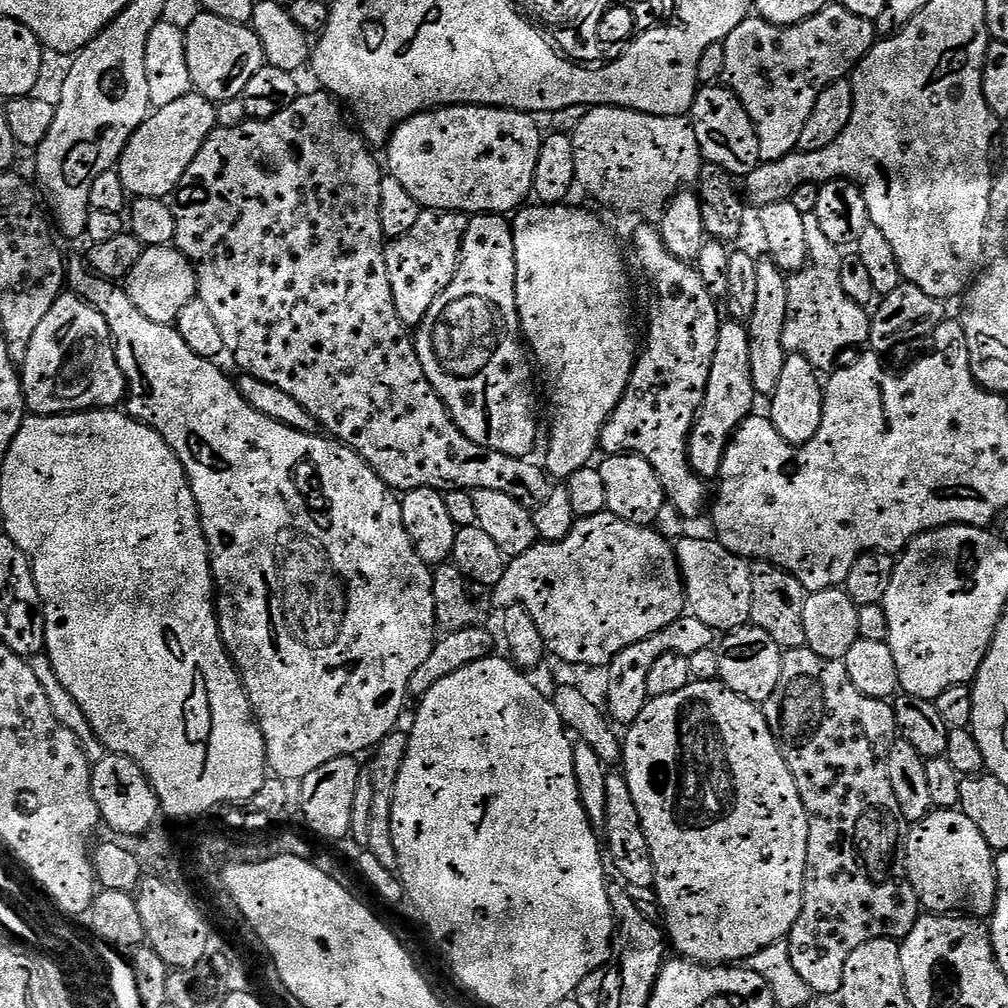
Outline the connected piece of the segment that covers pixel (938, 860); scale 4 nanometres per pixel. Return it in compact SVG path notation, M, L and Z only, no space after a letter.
M933 810L924 820L911 825L908 834L908 877L921 905L932 914L971 914L976 918L991 917L996 907L996 861L994 849L982 838L982 830L959 810Z

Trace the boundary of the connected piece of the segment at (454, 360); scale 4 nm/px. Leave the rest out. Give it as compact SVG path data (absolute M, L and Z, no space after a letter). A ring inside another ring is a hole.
M476 214L469 219L460 251L460 265L456 268L450 286L446 286L446 290L434 298L434 306L426 310L426 318L415 329L414 343L418 362L422 362L426 378L444 400L449 414L466 438L511 456L526 456L533 451L531 448L536 444L536 416L532 413L534 364L529 349L522 343L520 315L516 309L514 234L511 223L503 215ZM480 296L492 296L492 300L483 304ZM484 308L500 316L500 320L496 320L488 332L480 332L480 316L484 316Z

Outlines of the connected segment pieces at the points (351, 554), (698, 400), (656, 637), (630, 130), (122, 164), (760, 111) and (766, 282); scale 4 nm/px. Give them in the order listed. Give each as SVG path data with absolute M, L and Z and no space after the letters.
M69 259L66 264L66 284L75 295L94 305L110 326L118 366L122 366L122 374L128 380L128 415L142 424L149 424L172 447L174 454L182 462L184 473L188 475L200 511L208 554L212 557L214 599L220 622L220 636L228 655L240 671L240 680L245 690L248 691L252 714L264 736L268 768L285 782L299 782L306 778L306 774L314 774L318 766L334 758L356 756L360 752L367 753L375 749L382 738L386 738L386 734L397 731L399 724L396 723L404 712L404 703L410 699L410 680L414 672L426 662L426 658L430 657L438 639L432 568L412 544L410 534L402 522L397 493L348 445L324 434L299 432L297 428L286 426L274 418L266 418L266 414L258 414L258 410L254 410L254 406L250 406L250 402L242 398L237 381L231 380L219 368L221 365L217 361L194 354L194 350L190 350L190 346L182 342L182 334L178 334L175 326L150 322L150 318L146 318L146 314L142 314L138 306L134 306L127 291L117 281L97 275L86 267L85 261L83 264L80 260Z
M644 224L636 232L636 256L652 283L656 295L656 309L652 312L652 325L648 328L648 345L643 345L637 355L636 365L624 397L612 411L612 417L600 435L600 448L605 453L634 452L645 456L654 466L664 484L667 499L684 516L696 516L710 504L710 488L704 477L698 476L688 460L688 436L696 425L696 415L704 401L710 382L710 366L714 362L714 350L718 346L718 334L722 312L716 309L717 301L710 294L706 282L696 273L687 260L679 260L666 245L659 227Z
M685 614L679 616L670 626L650 634L650 638L642 638L630 646L626 646L626 650L619 652L606 668L606 673L608 672L607 715L617 725L621 724L620 726L634 723L638 714L642 714L642 710L650 699L648 695L648 675L651 668L654 667L654 662L658 662L658 658L662 658L664 652L691 654L698 650L706 650L717 643L716 636L717 633L706 622L702 622L702 618Z
M596 106L586 114L575 132L571 133L571 137L576 151L576 183L604 204L620 203L628 208L663 209L677 192L697 179L702 165L698 138L687 115L655 116L633 108Z
M193 90L168 106L155 109L130 138L118 161L118 171L133 197L168 198L175 193L182 174L217 127L216 104Z
M834 2L818 14L787 26L749 15L722 41L726 50L723 79L738 94L754 122L761 161L786 158L799 149L806 118L814 111L818 94L834 81L845 79L877 39L873 21Z
M771 258L757 259L756 265L758 266L758 303L754 306L751 320L746 324L750 338L750 376L754 378L757 393L771 394L778 386L778 378L782 378L782 366L786 359L782 334L788 313L788 276L780 271L779 266Z

